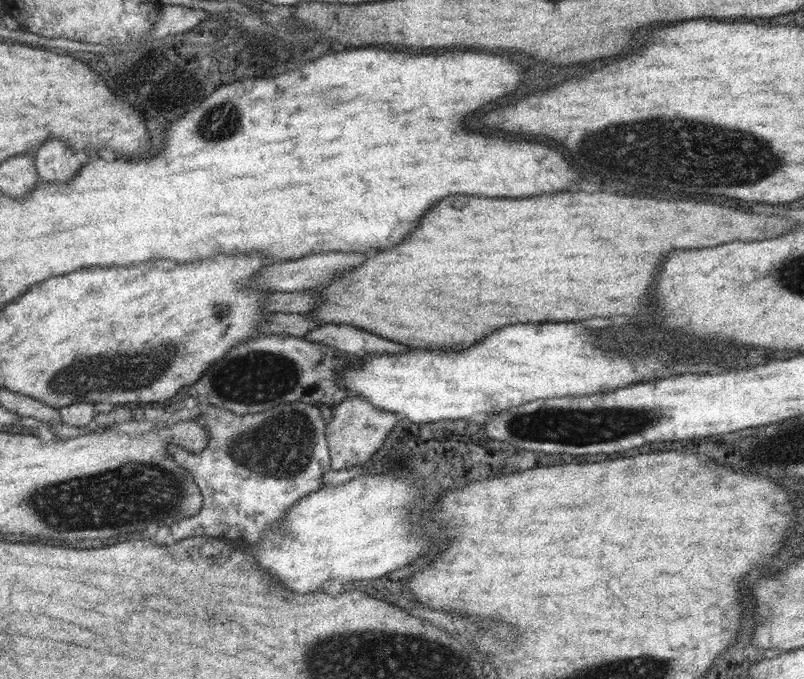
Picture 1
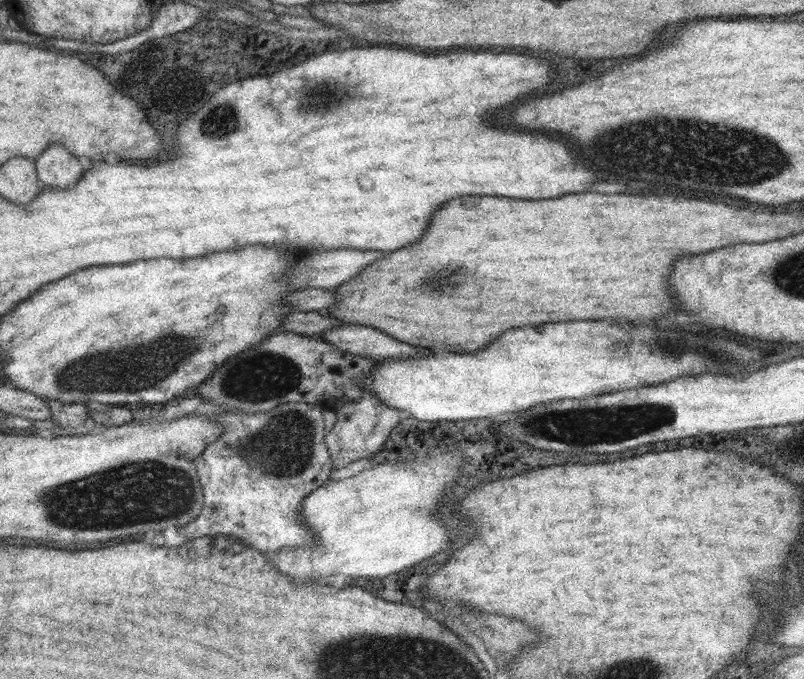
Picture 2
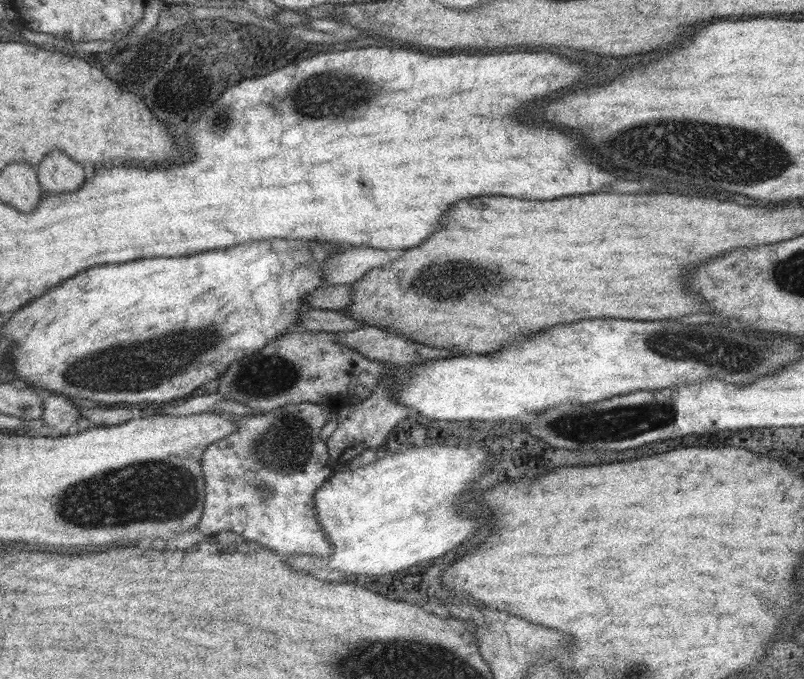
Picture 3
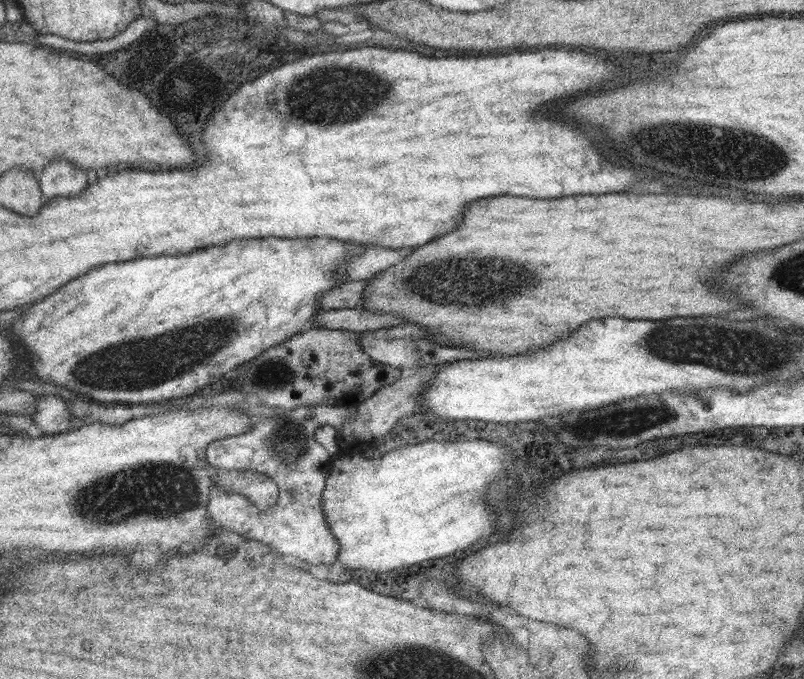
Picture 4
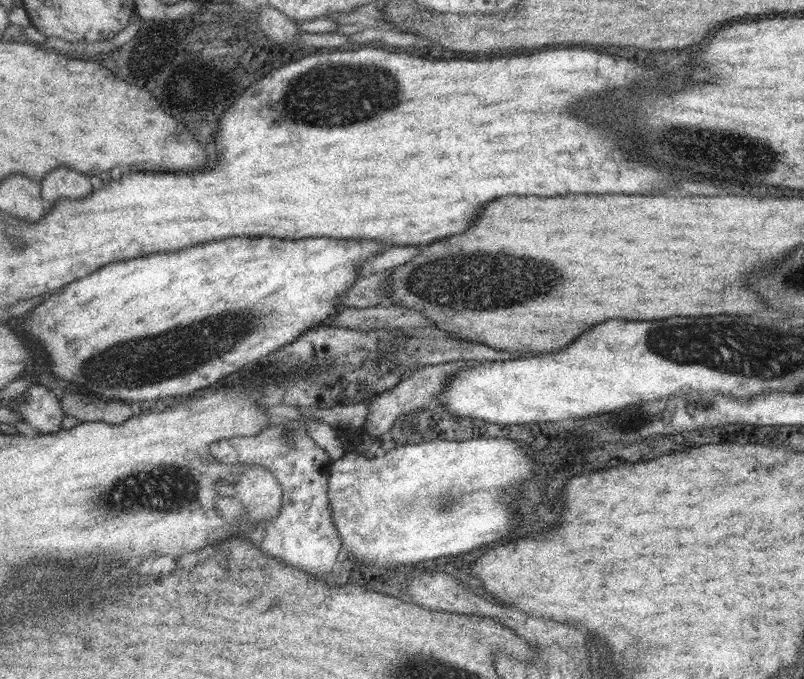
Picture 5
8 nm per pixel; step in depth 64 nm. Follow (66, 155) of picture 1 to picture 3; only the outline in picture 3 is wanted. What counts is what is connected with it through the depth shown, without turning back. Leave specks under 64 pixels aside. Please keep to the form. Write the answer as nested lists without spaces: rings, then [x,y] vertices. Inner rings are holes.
[[[53,150],[37,164],[37,180],[45,192],[69,192],[83,184],[83,170],[63,152]]]

